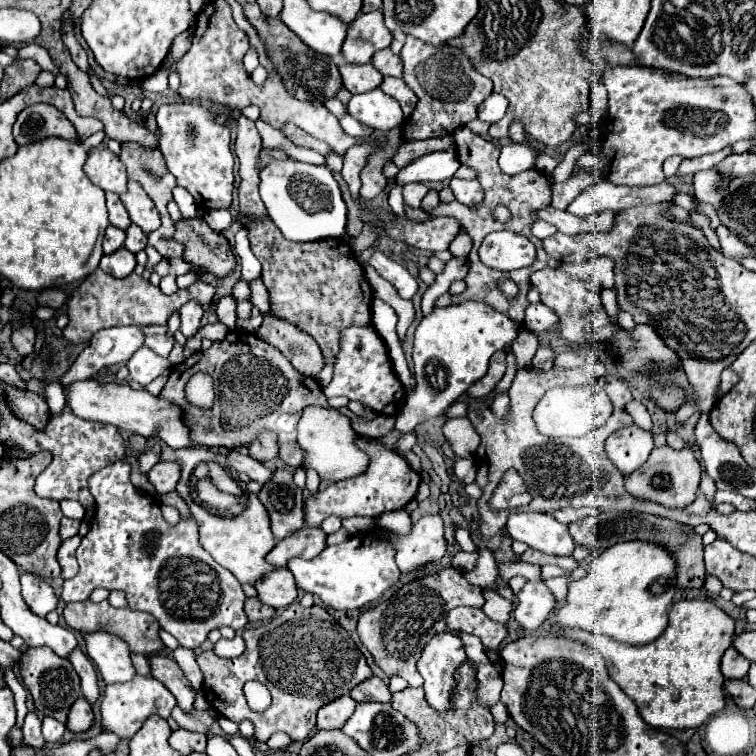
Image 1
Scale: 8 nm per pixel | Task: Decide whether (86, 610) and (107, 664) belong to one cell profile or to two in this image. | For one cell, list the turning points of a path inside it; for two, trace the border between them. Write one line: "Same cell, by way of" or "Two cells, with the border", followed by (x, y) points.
Two cells, with the border (80, 631), (95, 632), (98, 630), (105, 630), (106, 632), (115, 634), (117, 637), (123, 638), (128, 643), (131, 653)

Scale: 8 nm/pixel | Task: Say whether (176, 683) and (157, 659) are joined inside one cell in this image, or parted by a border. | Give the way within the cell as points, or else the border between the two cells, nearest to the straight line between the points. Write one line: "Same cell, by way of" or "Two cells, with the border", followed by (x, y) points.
Same cell, by way of (173, 667)

